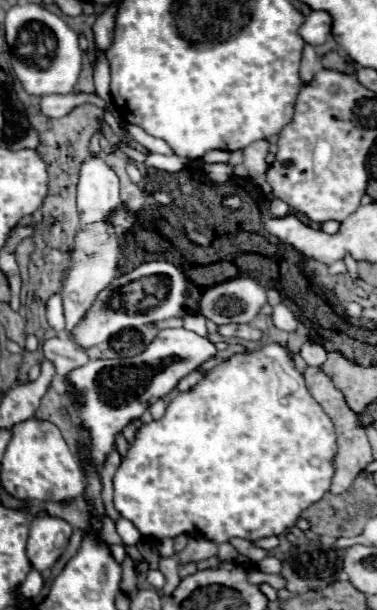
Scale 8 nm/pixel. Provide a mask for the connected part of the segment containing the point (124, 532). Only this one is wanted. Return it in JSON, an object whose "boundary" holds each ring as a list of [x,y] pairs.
{"boundary":[[[126,519],[118,521],[116,527],[118,527],[118,533],[120,533],[120,537],[122,537],[122,541],[124,541],[126,545],[136,545],[136,543],[142,539],[140,531],[138,531],[130,521],[126,521]]]}

